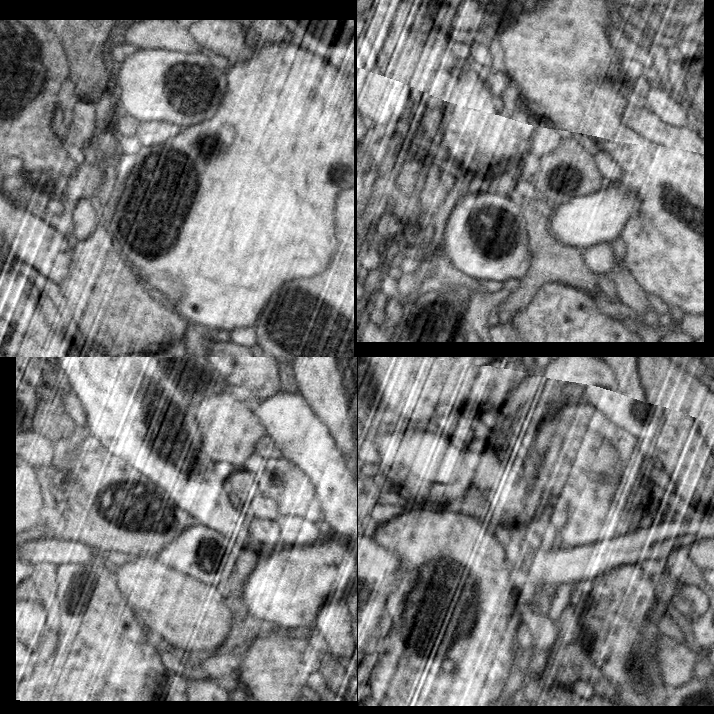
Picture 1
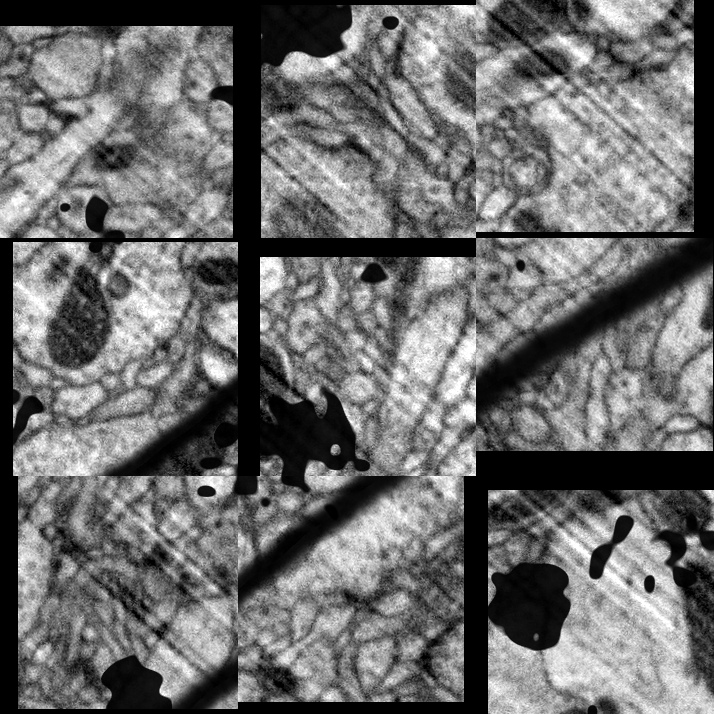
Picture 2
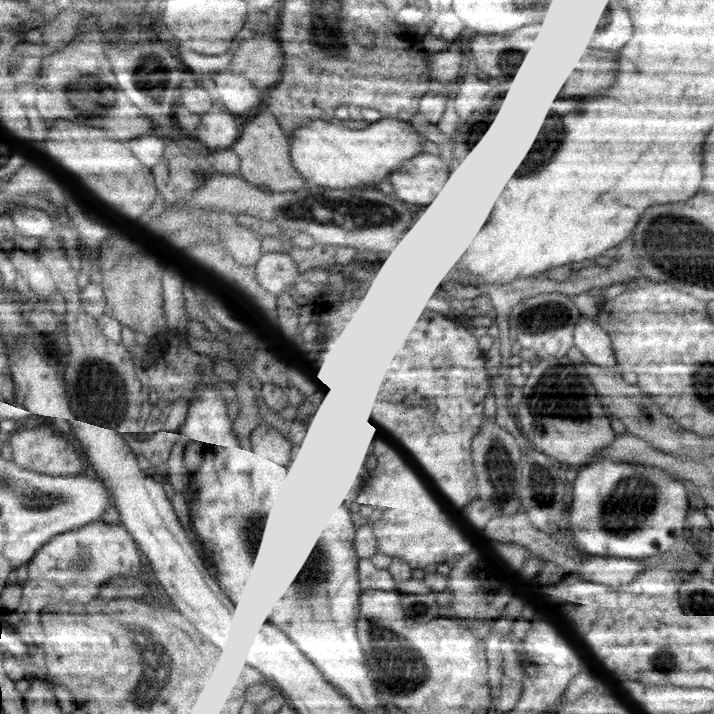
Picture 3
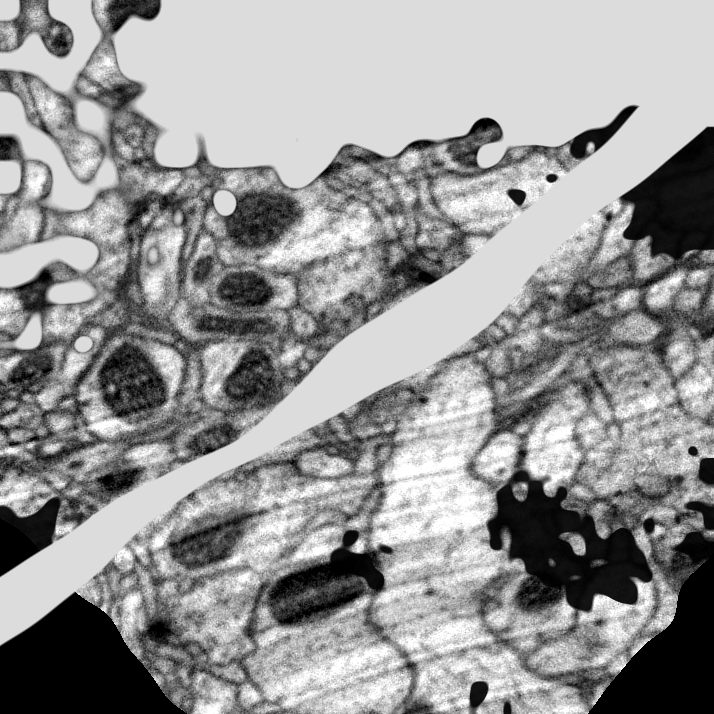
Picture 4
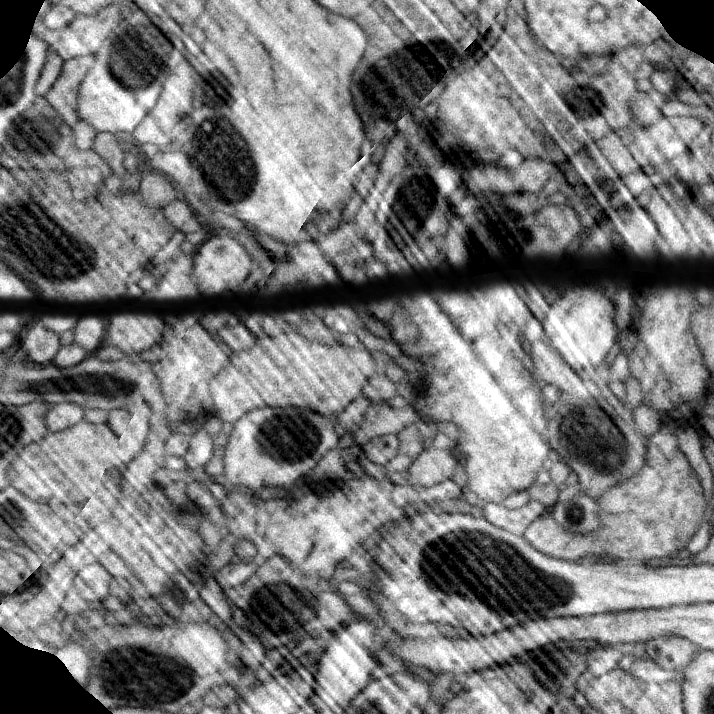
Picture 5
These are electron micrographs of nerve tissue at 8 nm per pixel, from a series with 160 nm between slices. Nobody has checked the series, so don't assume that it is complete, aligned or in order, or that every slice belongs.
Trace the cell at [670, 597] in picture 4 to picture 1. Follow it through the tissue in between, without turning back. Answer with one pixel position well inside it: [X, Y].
[159, 32]

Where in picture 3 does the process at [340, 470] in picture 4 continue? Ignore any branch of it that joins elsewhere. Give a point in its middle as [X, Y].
[595, 344]

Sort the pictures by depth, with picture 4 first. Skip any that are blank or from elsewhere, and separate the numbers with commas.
4, 3, 5, 1, 2

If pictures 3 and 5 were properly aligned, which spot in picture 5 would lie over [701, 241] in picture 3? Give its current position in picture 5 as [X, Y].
[406, 57]

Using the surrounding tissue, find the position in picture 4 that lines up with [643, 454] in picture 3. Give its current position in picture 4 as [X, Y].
[157, 421]

